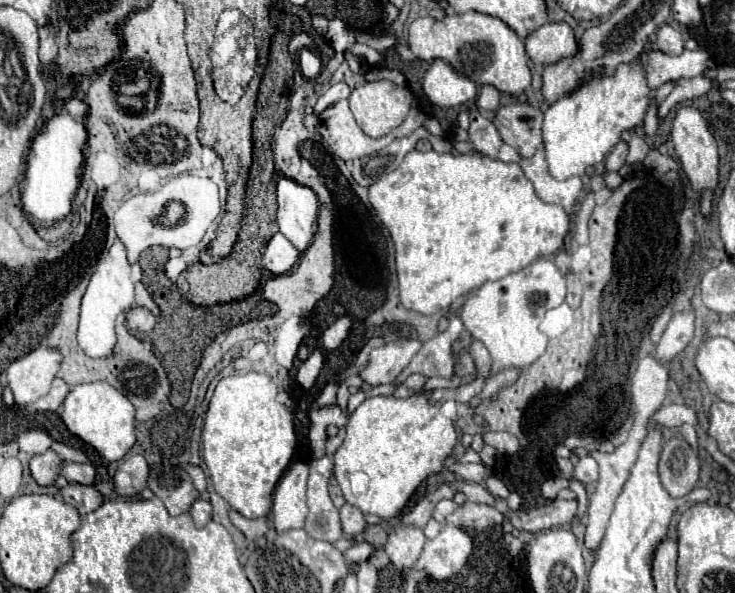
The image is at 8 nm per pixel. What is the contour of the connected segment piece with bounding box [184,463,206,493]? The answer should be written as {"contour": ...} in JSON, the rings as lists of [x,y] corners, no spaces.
{"contour":[[[184,465],[184,469],[186,469],[186,473],[192,477],[192,483],[194,483],[194,487],[200,491],[200,493],[204,493],[206,491],[206,477],[204,477],[204,471],[198,467],[198,465]]]}

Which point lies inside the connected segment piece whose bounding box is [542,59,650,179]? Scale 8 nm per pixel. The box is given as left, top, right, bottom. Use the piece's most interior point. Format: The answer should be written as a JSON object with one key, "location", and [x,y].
{"location":[579,130]}

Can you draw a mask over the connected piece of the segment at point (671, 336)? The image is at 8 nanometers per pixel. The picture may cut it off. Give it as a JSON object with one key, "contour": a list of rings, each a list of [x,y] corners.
{"contour":[[[678,313],[670,319],[660,343],[656,345],[654,357],[676,357],[694,337],[694,313]]]}

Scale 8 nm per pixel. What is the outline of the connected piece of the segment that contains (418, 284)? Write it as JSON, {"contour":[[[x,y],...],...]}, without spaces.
{"contour":[[[410,151],[404,157],[404,161],[398,169],[394,169],[392,173],[380,177],[374,185],[370,185],[370,203],[376,211],[376,215],[386,225],[386,229],[390,231],[394,247],[396,247],[396,273],[398,273],[398,285],[400,285],[400,303],[406,309],[422,313],[422,315],[432,315],[432,313],[438,313],[438,311],[446,311],[460,295],[468,293],[470,289],[478,289],[486,281],[496,281],[496,279],[506,277],[508,273],[520,271],[520,269],[528,267],[534,259],[538,259],[540,255],[556,253],[558,249],[562,249],[564,237],[570,231],[568,213],[558,205],[546,205],[542,199],[538,199],[538,195],[534,193],[534,185],[530,185],[530,181],[524,177],[520,165],[494,161],[494,159],[488,159],[482,153],[450,155],[450,153],[436,153],[436,151],[426,151],[426,153]]]}

